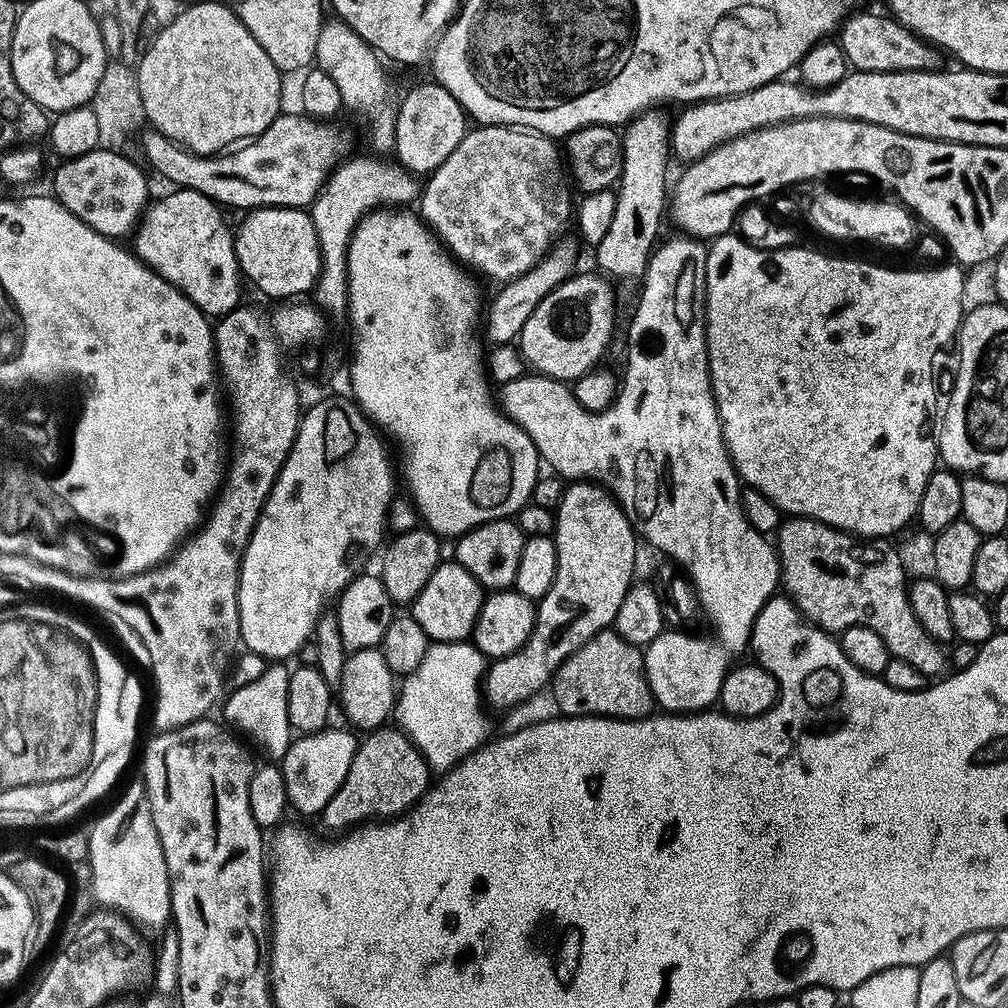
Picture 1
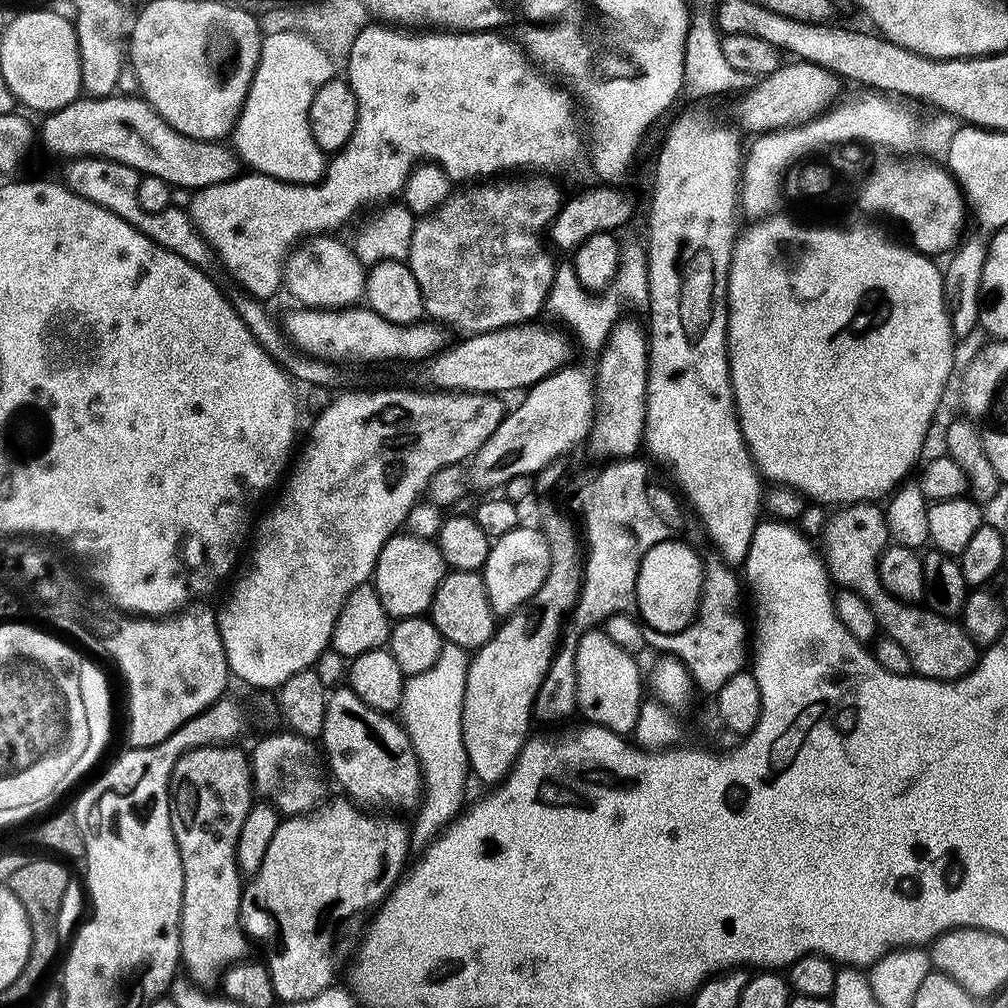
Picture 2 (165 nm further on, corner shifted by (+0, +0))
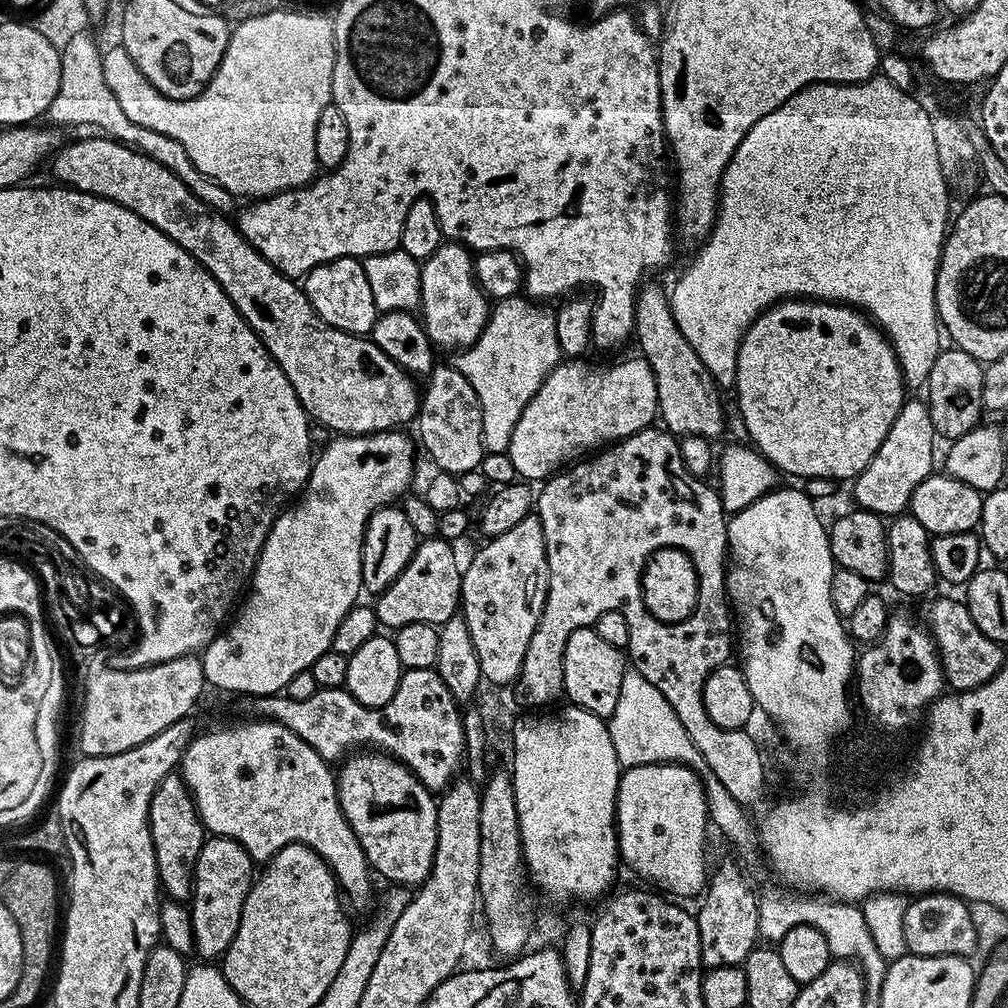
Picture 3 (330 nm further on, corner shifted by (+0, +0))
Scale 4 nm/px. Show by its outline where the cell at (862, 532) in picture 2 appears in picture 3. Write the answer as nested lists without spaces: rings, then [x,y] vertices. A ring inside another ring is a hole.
[[[956,600],[934,601],[928,608],[926,627],[931,632],[933,640],[936,641],[936,647],[940,654],[940,665],[944,667],[944,679],[949,689],[965,692],[971,688],[982,686],[990,678],[994,678],[994,674],[998,674],[1000,667],[1006,663],[1005,645],[998,641],[992,641],[982,634],[982,631],[978,630],[978,626],[974,624],[974,619],[971,618],[967,604],[960,600],[959,602]]]

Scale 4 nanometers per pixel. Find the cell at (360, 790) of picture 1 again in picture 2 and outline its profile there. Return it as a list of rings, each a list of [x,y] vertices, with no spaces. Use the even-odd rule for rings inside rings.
[[[347,798],[339,799],[332,801],[329,799],[327,802],[313,808],[310,812],[281,819],[278,830],[274,830],[274,838],[270,838],[270,846],[266,846],[266,858],[262,858],[262,866],[249,879],[252,881],[249,884],[247,881],[243,885],[240,893],[240,926],[243,928],[244,934],[248,937],[249,941],[256,943],[257,940],[264,947],[264,957],[262,957],[262,960],[269,972],[270,982],[273,984],[275,999],[280,1002],[285,1000],[289,1005],[299,1000],[309,1000],[315,996],[320,996],[327,988],[333,987],[334,980],[332,980],[332,975],[339,970],[340,963],[344,959],[346,959],[345,961],[349,959],[350,953],[353,951],[354,940],[352,944],[351,932],[356,927],[358,927],[357,929],[361,927],[360,915],[368,911],[368,913],[371,913],[373,909],[383,904],[384,897],[396,887],[397,880],[400,879],[406,865],[409,863],[410,828],[407,823],[403,824],[400,821],[403,819],[393,818],[388,814],[380,814],[384,816],[371,816],[368,813],[371,811],[365,810],[361,805]]]

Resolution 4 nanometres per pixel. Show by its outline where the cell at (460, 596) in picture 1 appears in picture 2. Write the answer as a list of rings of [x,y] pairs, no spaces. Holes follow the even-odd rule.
[[[401,530],[392,536],[378,554],[374,587],[389,617],[422,616],[431,609],[438,586],[444,581],[446,565],[440,547],[432,540],[411,536]]]

